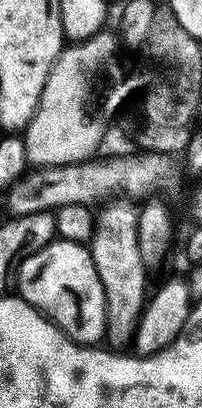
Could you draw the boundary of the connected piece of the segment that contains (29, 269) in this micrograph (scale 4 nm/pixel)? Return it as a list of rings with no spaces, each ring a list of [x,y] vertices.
[[[59,238],[21,260],[18,269],[18,295],[32,308],[47,316],[71,340],[96,346],[104,340],[104,291],[92,253],[85,245]]]

